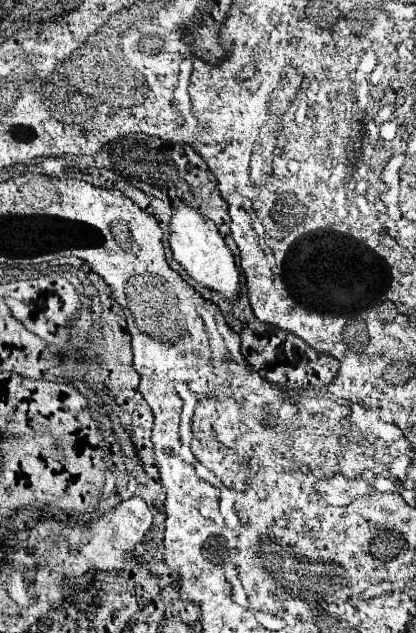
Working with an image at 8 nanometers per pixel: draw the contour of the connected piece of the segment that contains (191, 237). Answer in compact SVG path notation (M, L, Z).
M176 207L170 219L170 249L176 263L200 285L222 293L228 301L234 301L240 293L240 273L234 263L234 255L224 243L222 235L216 231L216 225L210 219L204 219L198 211L190 207Z

